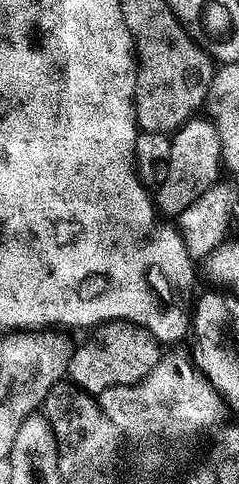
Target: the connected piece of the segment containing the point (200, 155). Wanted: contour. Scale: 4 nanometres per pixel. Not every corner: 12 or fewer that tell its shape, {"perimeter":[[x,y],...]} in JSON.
{"perimeter":[[207,118],[172,133],[167,178],[155,188],[162,217],[180,217],[222,175]]}

